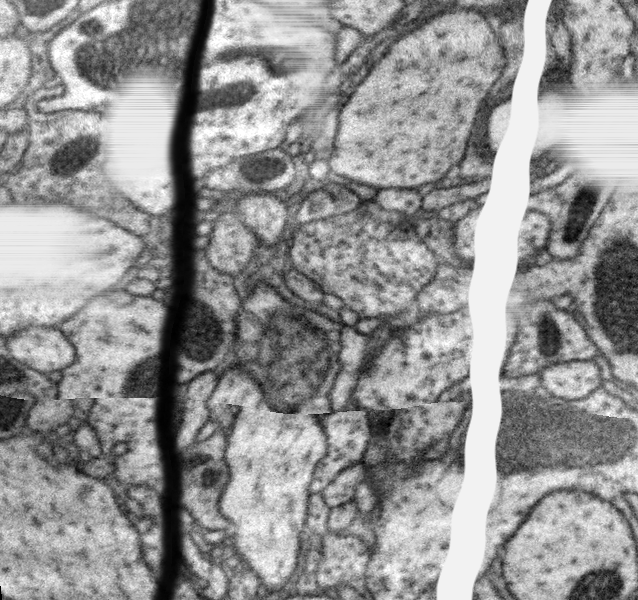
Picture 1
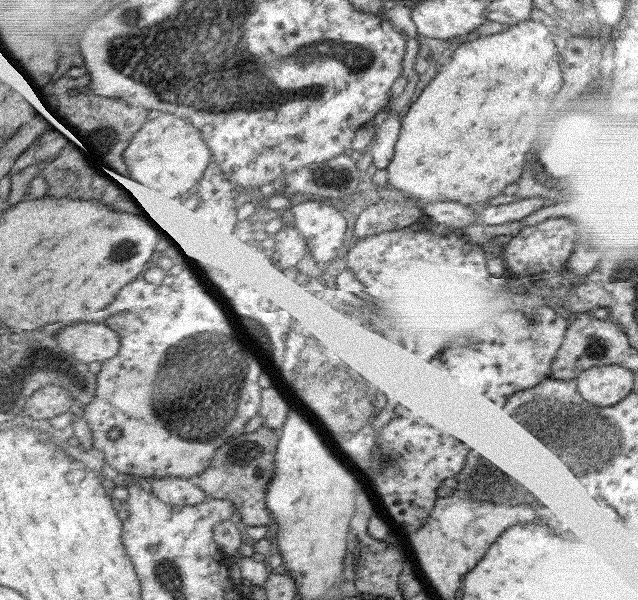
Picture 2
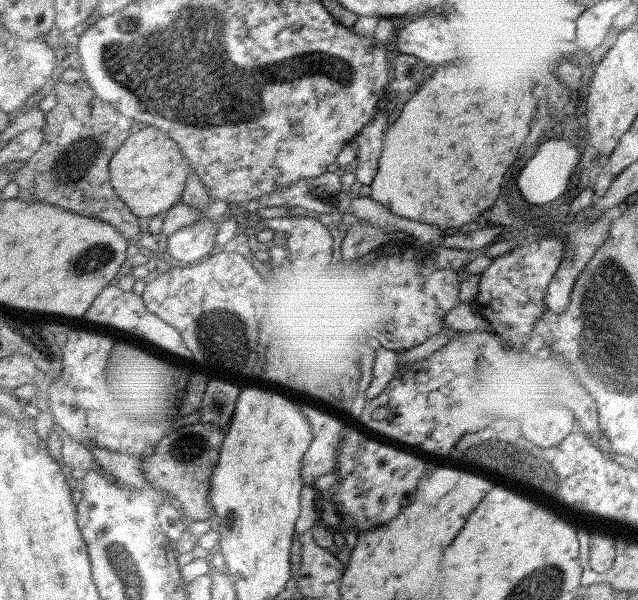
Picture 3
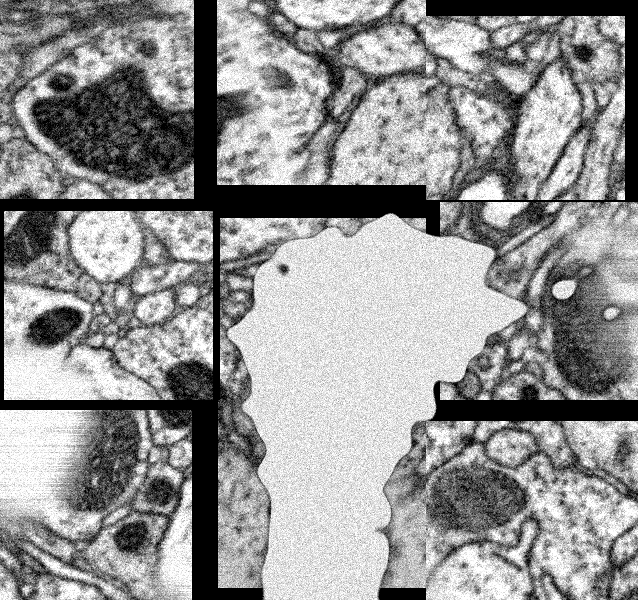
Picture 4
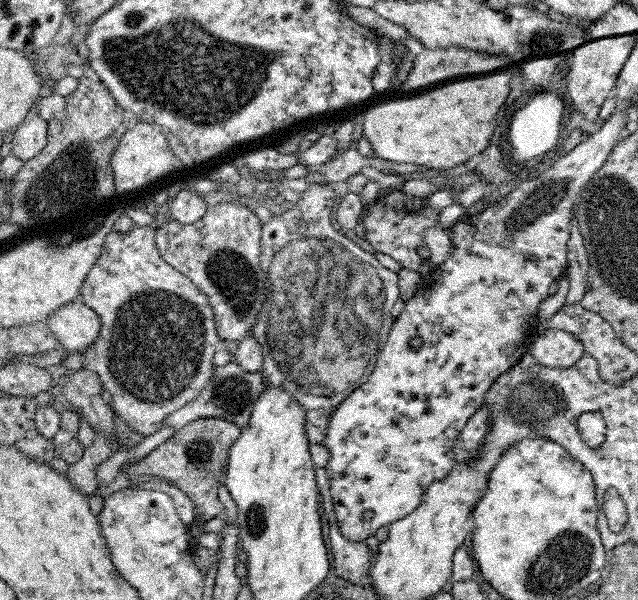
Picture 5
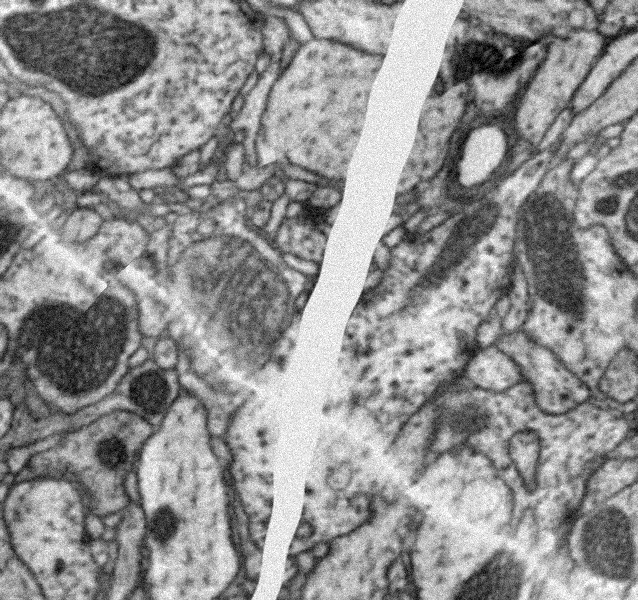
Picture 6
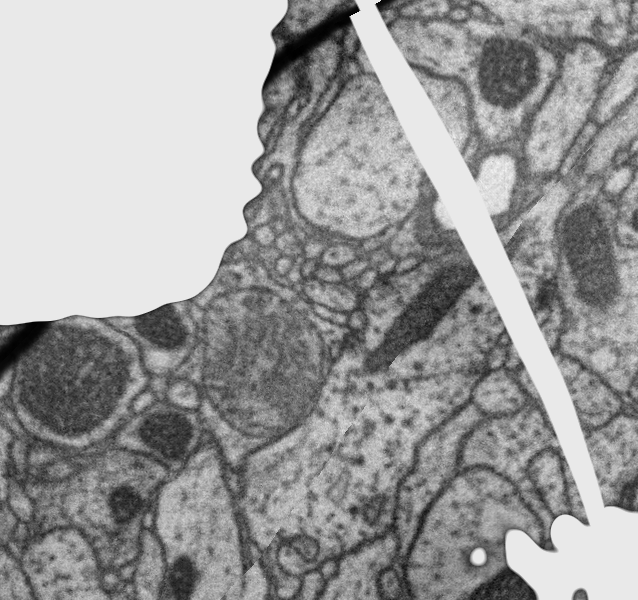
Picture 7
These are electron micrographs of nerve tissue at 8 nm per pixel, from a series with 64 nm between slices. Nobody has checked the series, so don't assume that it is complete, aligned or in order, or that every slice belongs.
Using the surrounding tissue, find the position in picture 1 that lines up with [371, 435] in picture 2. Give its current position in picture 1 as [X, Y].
[330, 402]

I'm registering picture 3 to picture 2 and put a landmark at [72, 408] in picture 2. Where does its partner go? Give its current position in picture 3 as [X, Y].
[38, 376]

